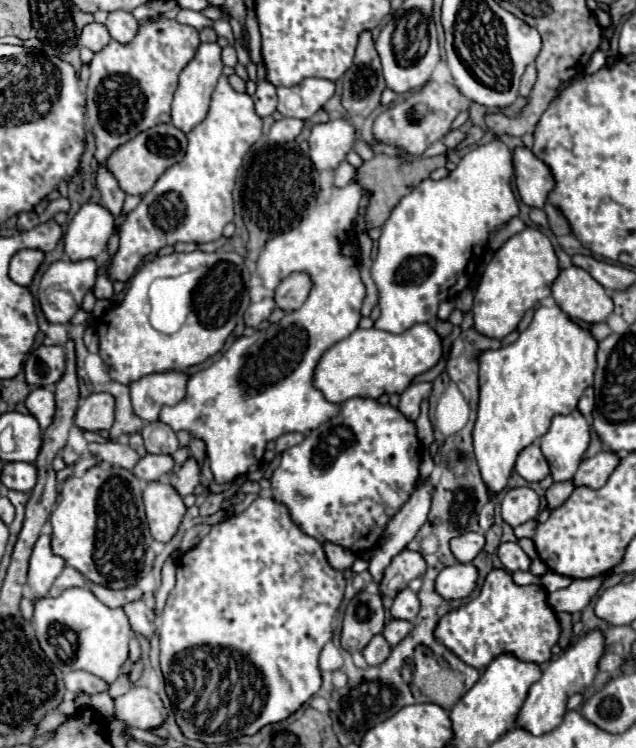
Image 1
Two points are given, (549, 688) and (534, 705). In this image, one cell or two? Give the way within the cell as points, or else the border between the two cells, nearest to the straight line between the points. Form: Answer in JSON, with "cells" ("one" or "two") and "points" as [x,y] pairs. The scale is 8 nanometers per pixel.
{"cells":"one","points":[[537,706]]}

